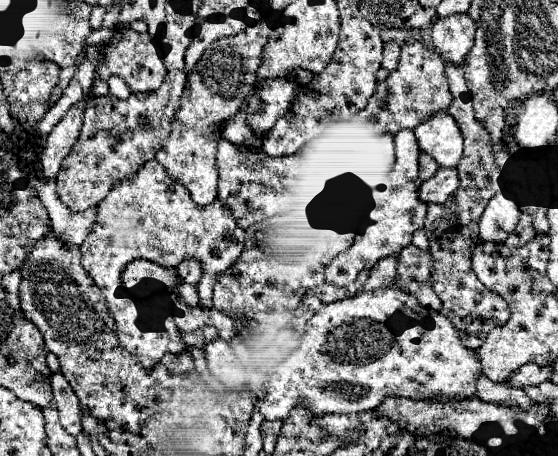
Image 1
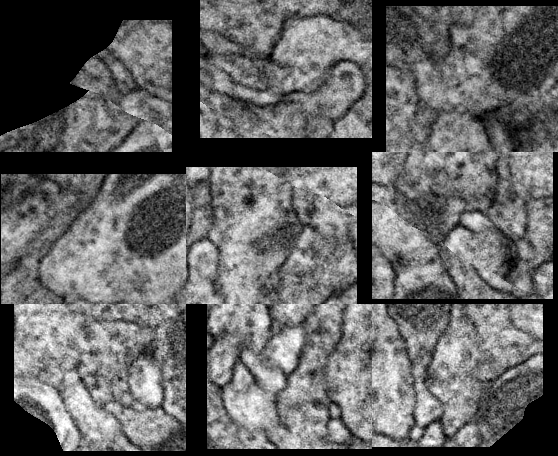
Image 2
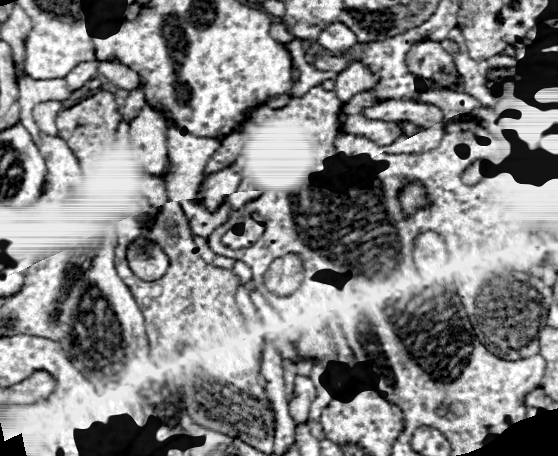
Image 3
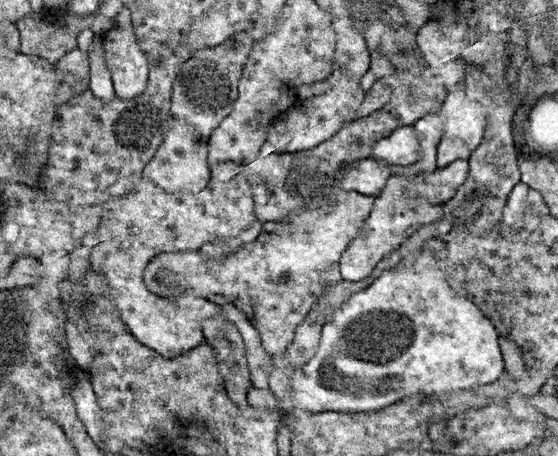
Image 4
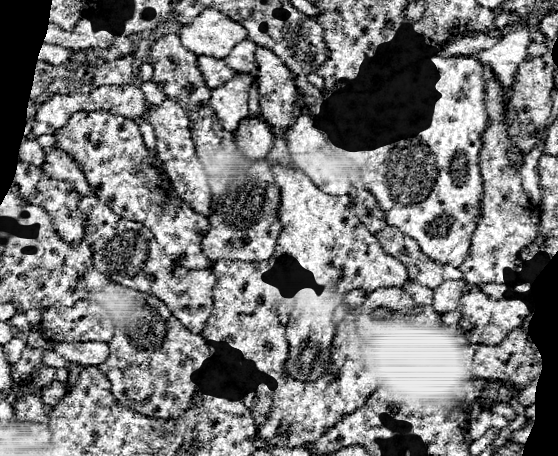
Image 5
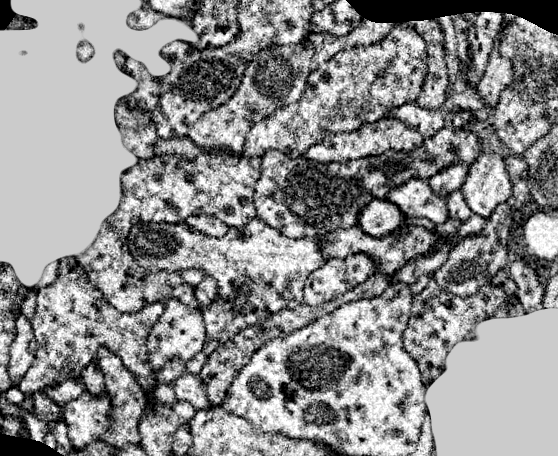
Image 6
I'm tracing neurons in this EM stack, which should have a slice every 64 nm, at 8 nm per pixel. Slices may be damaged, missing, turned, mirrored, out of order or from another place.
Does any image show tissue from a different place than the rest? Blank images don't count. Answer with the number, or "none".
3

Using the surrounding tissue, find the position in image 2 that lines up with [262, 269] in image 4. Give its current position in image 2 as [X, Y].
[272, 192]

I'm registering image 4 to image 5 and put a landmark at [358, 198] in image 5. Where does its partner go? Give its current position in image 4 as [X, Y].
[341, 292]

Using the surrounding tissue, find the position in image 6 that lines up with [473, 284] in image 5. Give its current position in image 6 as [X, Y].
[197, 413]

